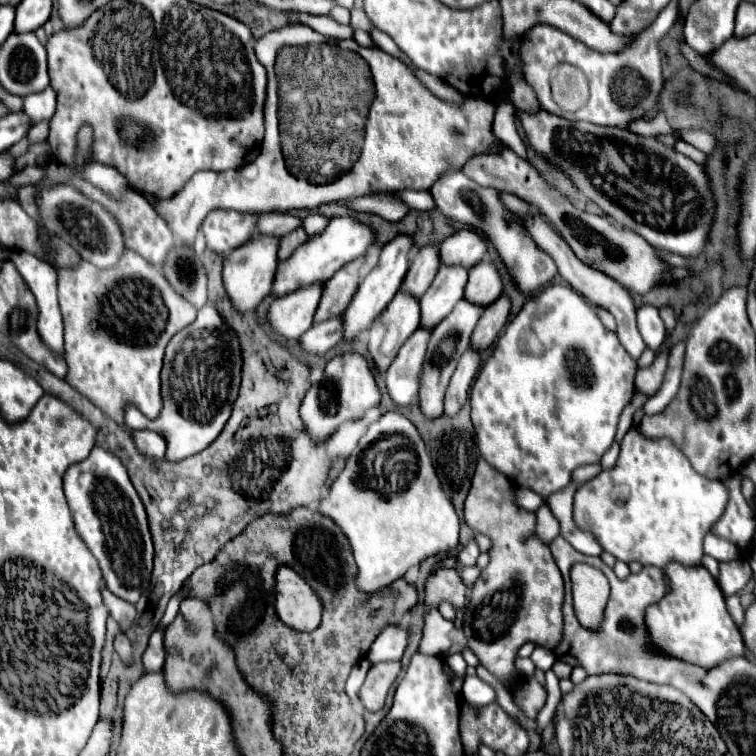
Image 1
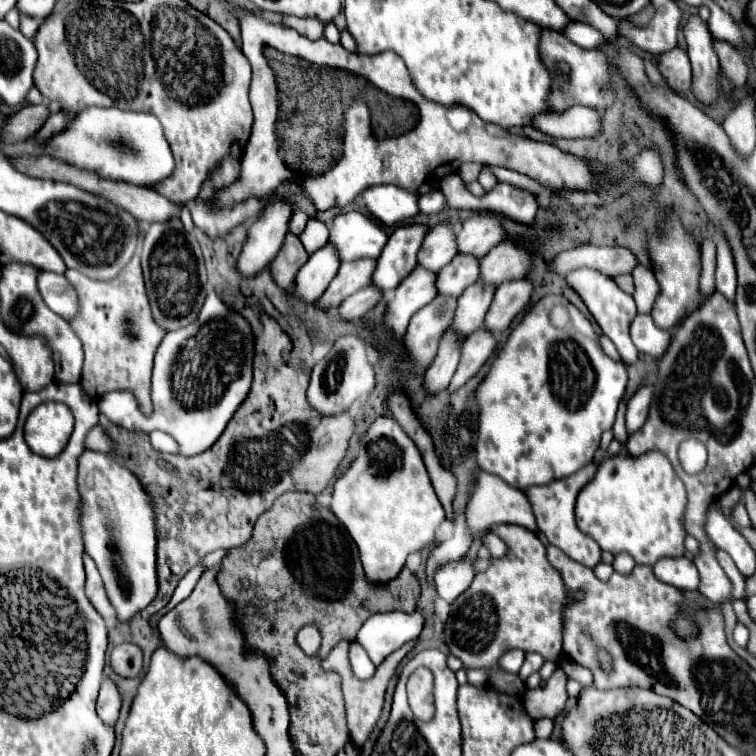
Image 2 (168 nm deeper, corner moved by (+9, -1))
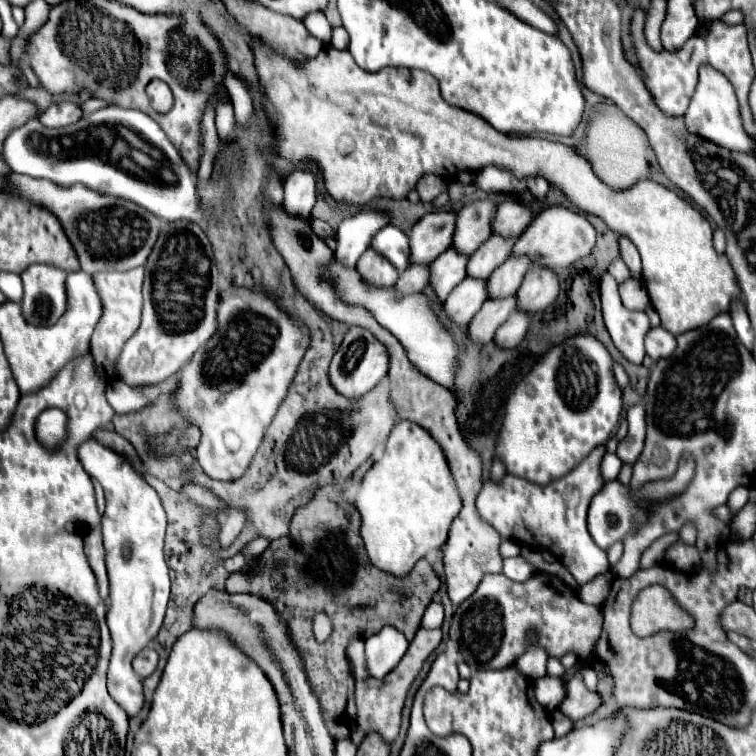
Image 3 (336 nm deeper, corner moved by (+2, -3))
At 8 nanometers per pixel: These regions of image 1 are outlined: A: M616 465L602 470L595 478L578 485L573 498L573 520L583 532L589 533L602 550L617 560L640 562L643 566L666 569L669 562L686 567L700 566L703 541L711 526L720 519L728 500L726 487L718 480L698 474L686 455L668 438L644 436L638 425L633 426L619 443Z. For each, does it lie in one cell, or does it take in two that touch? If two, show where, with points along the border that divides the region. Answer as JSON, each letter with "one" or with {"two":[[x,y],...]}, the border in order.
{"A":"one"}

